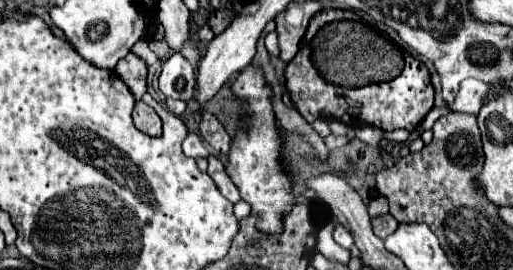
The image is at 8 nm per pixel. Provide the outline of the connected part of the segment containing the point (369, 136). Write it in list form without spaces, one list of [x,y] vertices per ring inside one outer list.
[[[362,126],[362,128],[356,128],[356,138],[370,146],[378,146],[380,138],[382,138],[382,130],[374,128],[374,126]]]

